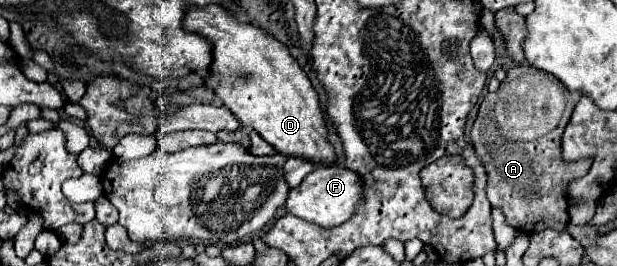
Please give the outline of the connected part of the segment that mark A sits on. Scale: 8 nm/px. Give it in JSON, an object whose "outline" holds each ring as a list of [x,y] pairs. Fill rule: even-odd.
{"outline":[[[517,65],[507,71],[505,81],[493,95],[495,101],[487,99],[481,101],[477,119],[471,127],[471,143],[487,171],[487,199],[491,201],[491,205],[503,211],[507,223],[513,225],[515,229],[525,233],[531,233],[535,229],[535,233],[539,233],[543,229],[553,227],[557,231],[567,231],[587,249],[587,245],[595,243],[599,231],[595,225],[579,227],[569,223],[565,205],[567,197],[563,195],[563,191],[573,177],[587,173],[589,161],[577,161],[565,165],[561,161],[561,133],[573,113],[573,107],[577,105],[583,93],[581,91],[567,93],[563,83],[551,77],[549,73],[537,71],[531,65]],[[539,93],[543,93],[545,101],[533,99],[539,97]],[[555,121],[559,121],[557,129]],[[509,127],[553,127],[553,129],[551,133],[547,133],[547,137],[527,141],[519,139],[519,135]]]}

